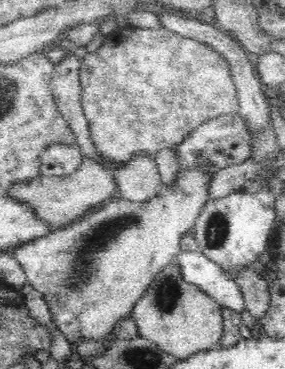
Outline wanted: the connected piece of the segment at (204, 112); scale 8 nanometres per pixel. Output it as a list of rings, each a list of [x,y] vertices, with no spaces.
[[[117,27],[105,35],[99,49],[81,52],[80,60],[82,110],[89,124],[93,146],[100,152],[98,160],[124,164],[140,151],[155,157],[166,147],[183,143],[206,121],[239,113],[237,89],[228,60],[208,44],[182,37],[166,28]]]

